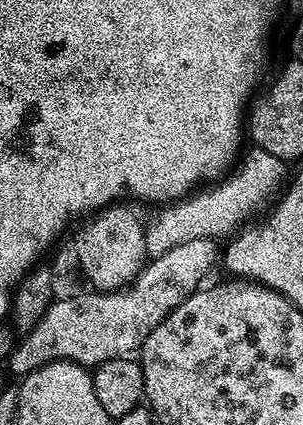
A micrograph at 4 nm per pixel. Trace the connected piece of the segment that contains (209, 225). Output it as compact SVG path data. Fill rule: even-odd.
M250 145L248 149L220 180L158 209L161 211L154 216L153 223L145 226L146 255L156 256L171 248L179 248L179 244L187 244L187 240L217 240L220 234L232 235L252 219L249 218L252 214L260 215L282 193L287 182L287 163L258 146Z

